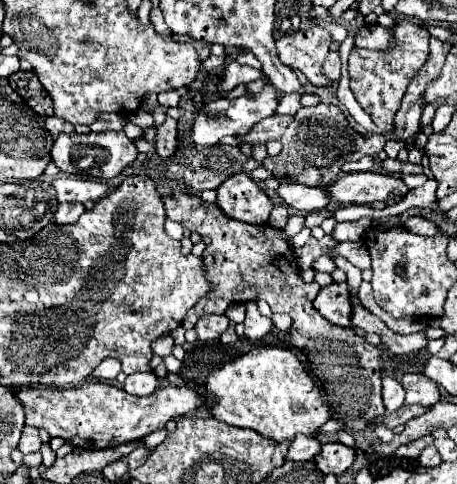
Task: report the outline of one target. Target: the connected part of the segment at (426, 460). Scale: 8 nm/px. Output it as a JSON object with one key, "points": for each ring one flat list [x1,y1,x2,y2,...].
{"points":[[427,446,427,448,421,452,421,456,419,456,419,462,421,462,421,466,433,468,433,466,439,466,439,462,441,462,441,456,437,454,435,446]]}

